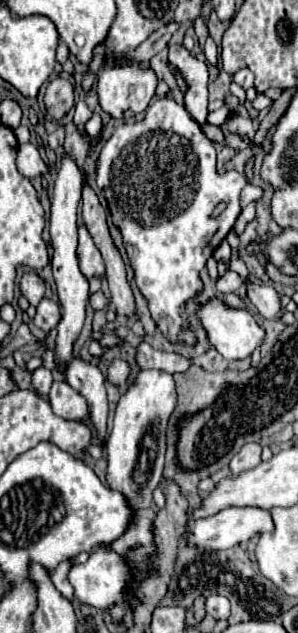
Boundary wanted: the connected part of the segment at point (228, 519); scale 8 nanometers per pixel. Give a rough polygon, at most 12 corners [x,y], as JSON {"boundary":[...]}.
{"boundary":[[222,509],[192,521],[186,539],[220,551],[274,529],[270,511]]}

